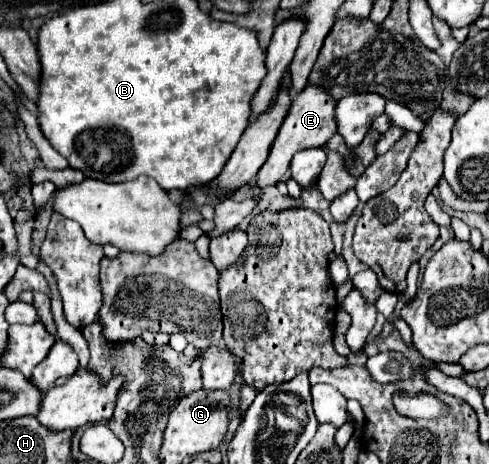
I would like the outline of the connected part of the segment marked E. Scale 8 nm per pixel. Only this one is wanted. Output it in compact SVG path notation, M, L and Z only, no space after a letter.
M311 84L297 92L291 100L289 112L277 132L275 142L271 144L269 150L269 158L267 162L261 166L255 184L251 188L265 188L265 186L275 186L281 176L289 170L289 160L293 158L295 152L305 150L305 148L315 148L317 144L325 144L333 134L337 132L337 124L335 124L335 104L333 100L329 100L329 96L325 96L325 92L321 92L321 88L313 88Z

